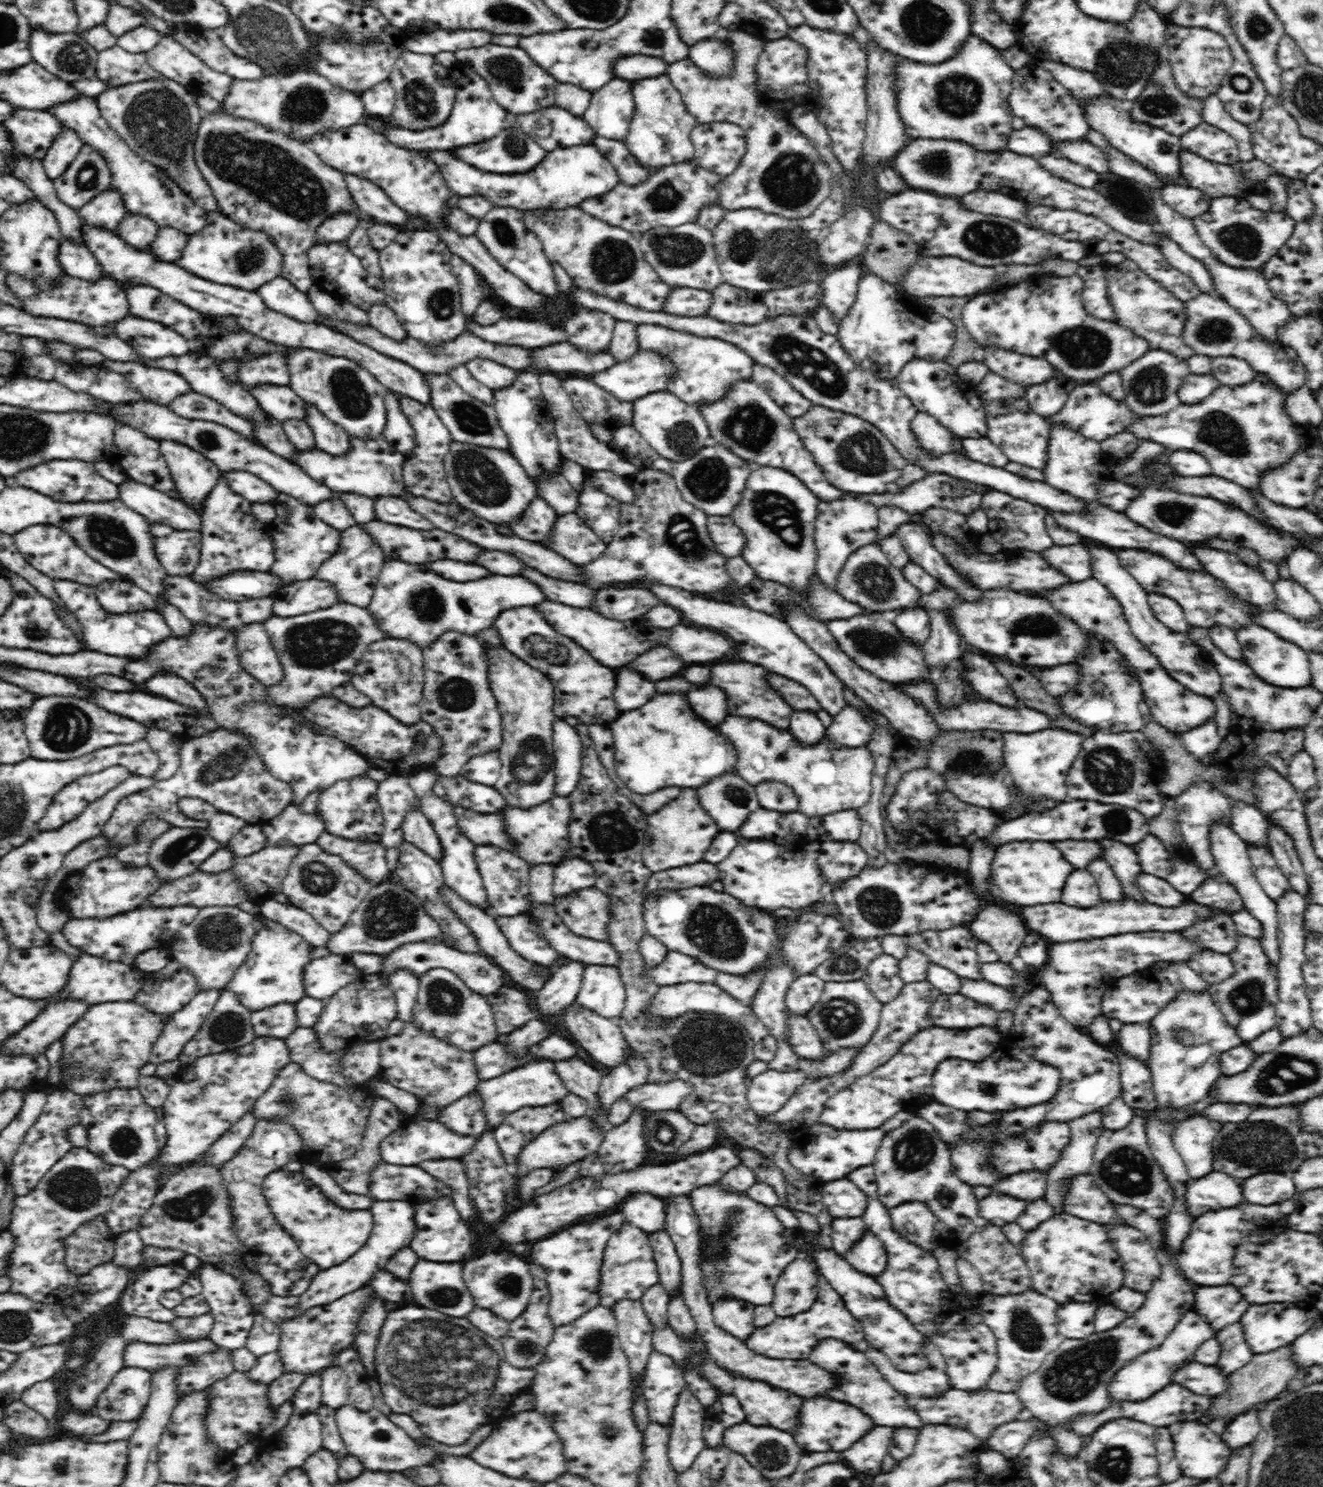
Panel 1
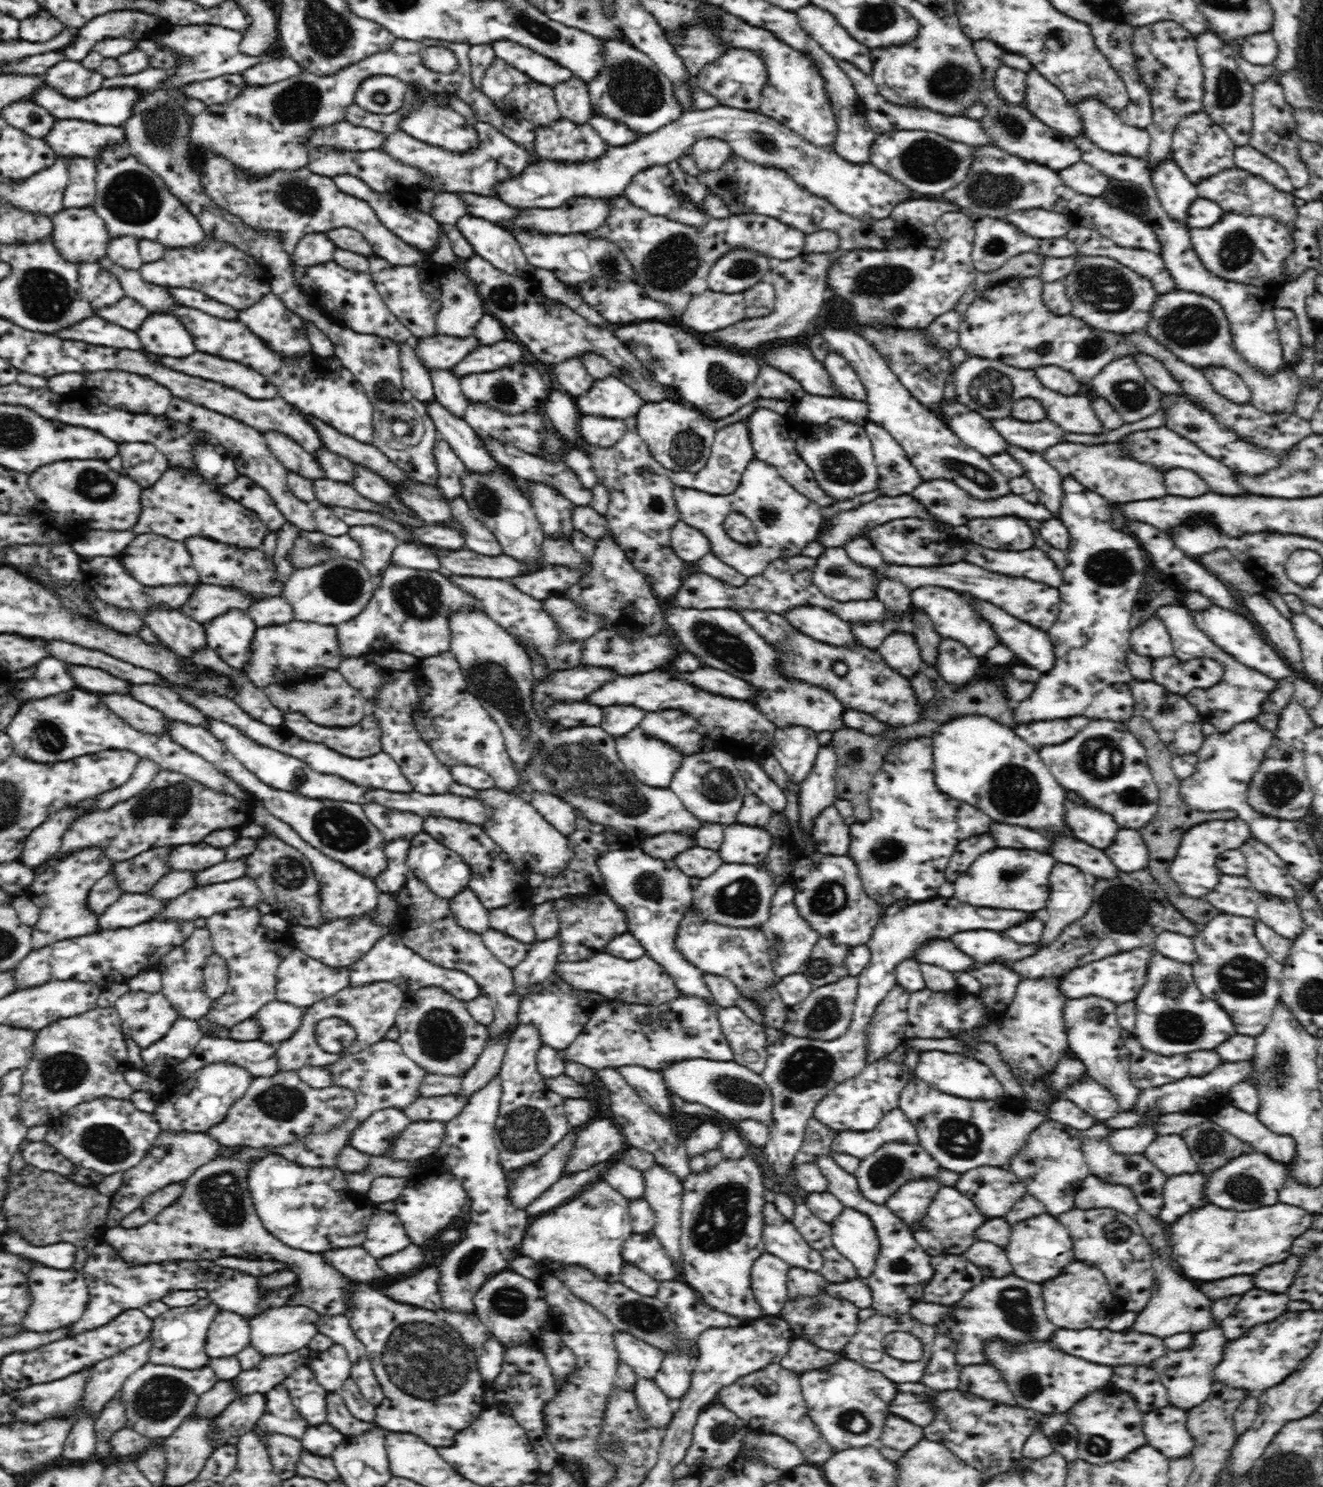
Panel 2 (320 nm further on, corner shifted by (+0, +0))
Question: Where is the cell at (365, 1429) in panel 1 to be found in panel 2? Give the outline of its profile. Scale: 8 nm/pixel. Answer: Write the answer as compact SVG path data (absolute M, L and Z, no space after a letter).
M339 1391L329 1392L326 1395L327 1422L336 1427L338 1432L345 1438L353 1437L368 1432L377 1424L374 1422L364 1422L352 1416L352 1413L345 1406L342 1395Z

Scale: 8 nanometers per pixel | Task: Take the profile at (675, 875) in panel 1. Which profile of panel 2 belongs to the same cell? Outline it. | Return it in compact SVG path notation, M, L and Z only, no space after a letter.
M606 894L566 895L550 900L560 919L557 937L561 940L560 962L586 960L598 953L604 953L610 939L628 933L628 918L625 912Z

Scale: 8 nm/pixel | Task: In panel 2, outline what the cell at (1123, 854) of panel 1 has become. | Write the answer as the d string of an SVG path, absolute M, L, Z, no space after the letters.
M1068 796L1065 802L1066 824L1078 840L1102 850L1114 842L1120 828L1111 814L1076 803Z

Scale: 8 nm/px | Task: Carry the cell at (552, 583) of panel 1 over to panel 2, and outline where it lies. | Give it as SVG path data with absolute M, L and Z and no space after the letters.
M464 497L448 500L453 518L459 522L466 538L466 548L484 556L502 555L502 547L492 534L492 531L481 523L472 513Z

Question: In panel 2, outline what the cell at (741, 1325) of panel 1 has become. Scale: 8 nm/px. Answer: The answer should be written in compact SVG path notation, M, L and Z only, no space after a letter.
M751 1154L740 1160L724 1158L714 1168L702 1172L691 1171L683 1180L683 1200L681 1203L682 1251L681 1276L710 1307L718 1312L726 1312L738 1318L760 1318L762 1307L754 1300L750 1290L751 1271L754 1262L765 1254L762 1238L764 1178L762 1167Z

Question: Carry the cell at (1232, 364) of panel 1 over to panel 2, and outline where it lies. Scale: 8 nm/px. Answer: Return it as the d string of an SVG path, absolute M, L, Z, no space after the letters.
M1206 367L1201 369L1219 395L1236 404L1251 402L1251 392L1244 379L1238 373L1224 367Z

